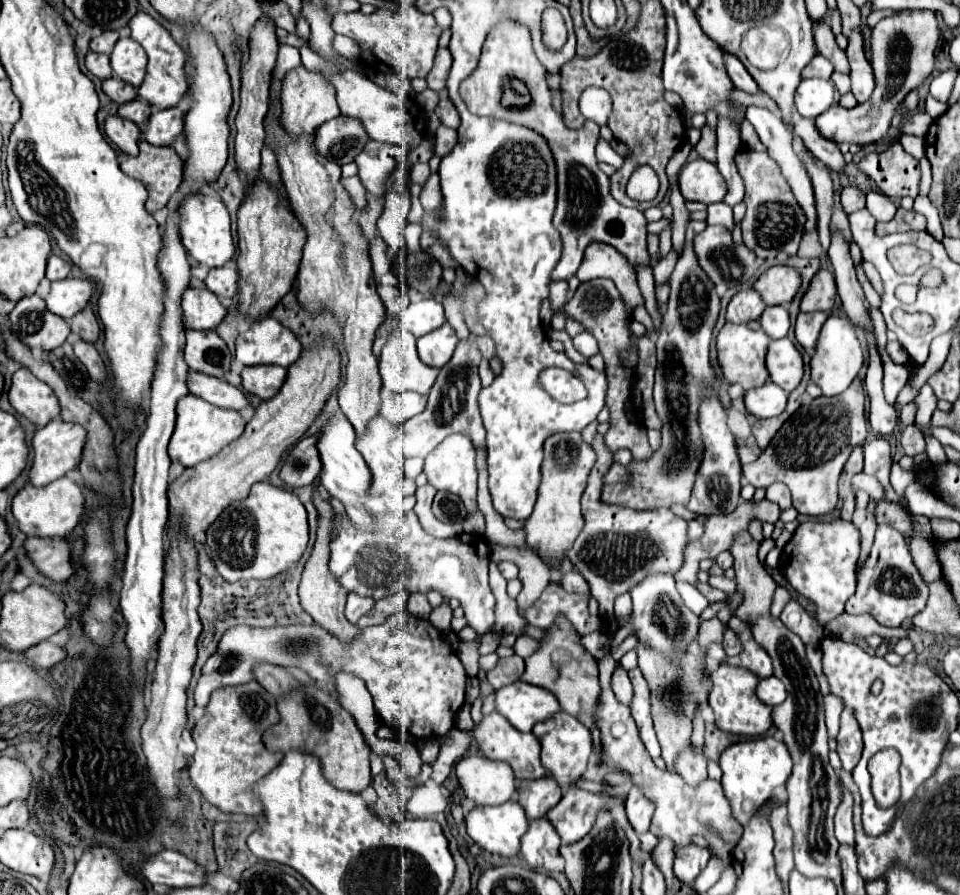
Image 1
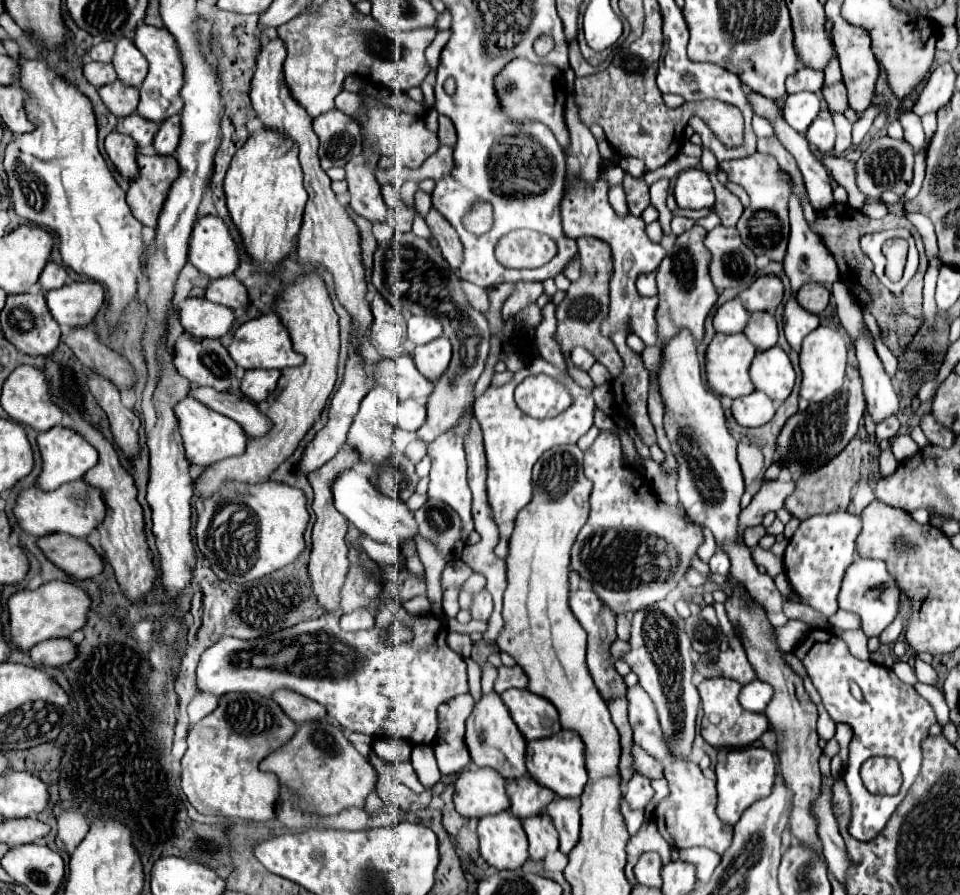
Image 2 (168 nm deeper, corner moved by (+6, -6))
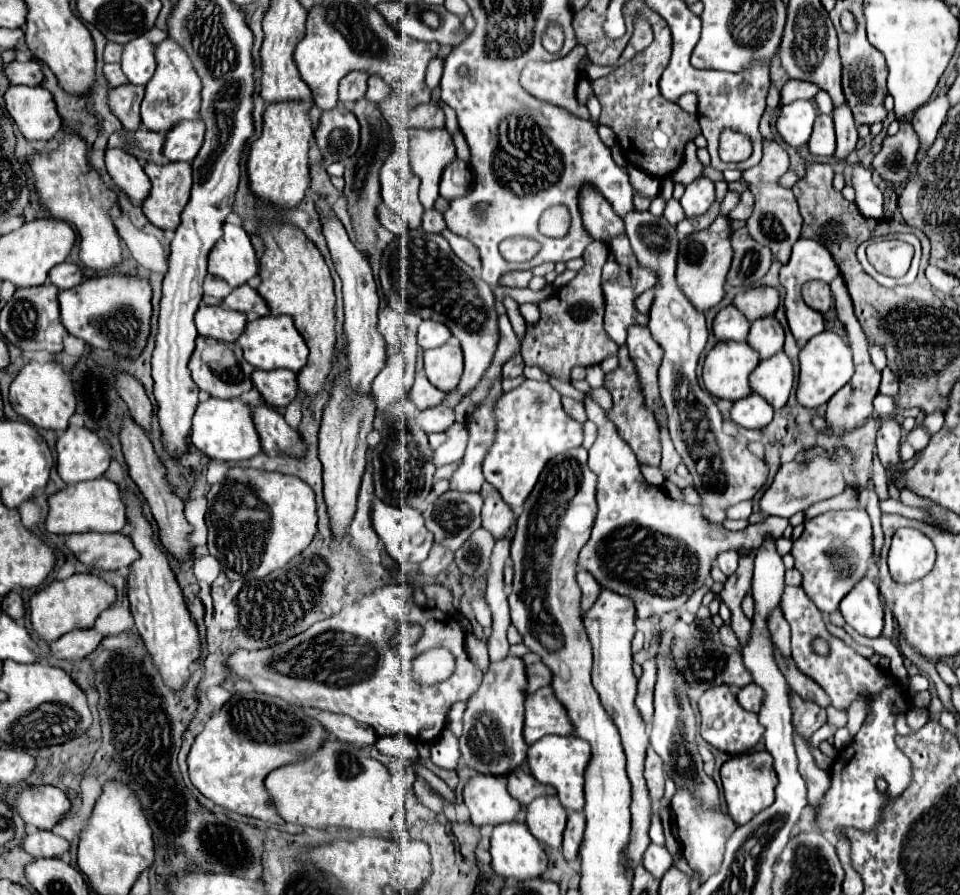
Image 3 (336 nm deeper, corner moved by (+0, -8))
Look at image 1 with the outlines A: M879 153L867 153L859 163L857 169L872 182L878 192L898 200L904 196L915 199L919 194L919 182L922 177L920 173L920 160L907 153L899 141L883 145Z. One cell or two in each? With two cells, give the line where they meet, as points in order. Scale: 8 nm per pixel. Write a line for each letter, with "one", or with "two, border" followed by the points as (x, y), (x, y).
A: one

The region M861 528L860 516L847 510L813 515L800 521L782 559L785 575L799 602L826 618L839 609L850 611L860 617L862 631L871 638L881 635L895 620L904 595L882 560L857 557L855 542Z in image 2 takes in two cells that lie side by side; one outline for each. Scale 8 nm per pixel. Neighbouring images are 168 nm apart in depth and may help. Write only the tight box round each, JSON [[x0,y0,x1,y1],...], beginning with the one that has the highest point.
[[784,511,862,618],[838,557,903,638]]

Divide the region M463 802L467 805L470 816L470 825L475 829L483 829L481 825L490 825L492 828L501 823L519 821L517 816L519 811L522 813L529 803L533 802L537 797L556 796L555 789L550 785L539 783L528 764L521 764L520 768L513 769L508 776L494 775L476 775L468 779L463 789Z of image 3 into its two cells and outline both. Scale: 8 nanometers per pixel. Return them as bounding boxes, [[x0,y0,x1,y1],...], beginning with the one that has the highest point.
[[506,763,556,810],[462,774,523,829]]

